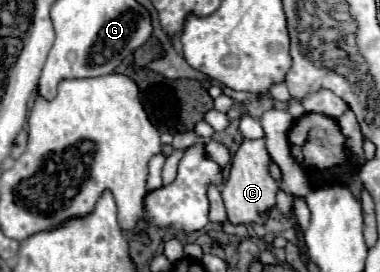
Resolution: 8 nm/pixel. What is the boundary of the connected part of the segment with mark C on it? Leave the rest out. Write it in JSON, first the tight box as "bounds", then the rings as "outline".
{"bounds":[222,139,280,223],"outline":[[[246,139],[232,159],[232,167],[226,183],[222,185],[222,199],[232,223],[264,223],[266,213],[276,205],[276,193],[280,183],[270,175],[272,157],[266,149],[266,139]]]}

